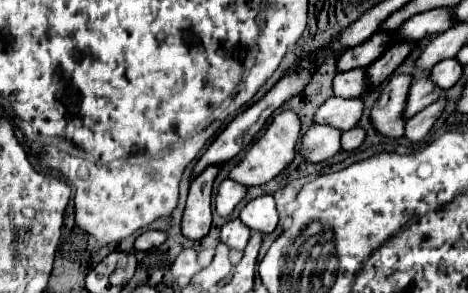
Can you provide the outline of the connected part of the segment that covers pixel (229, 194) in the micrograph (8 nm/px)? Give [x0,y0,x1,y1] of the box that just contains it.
[216,179,248,217]

